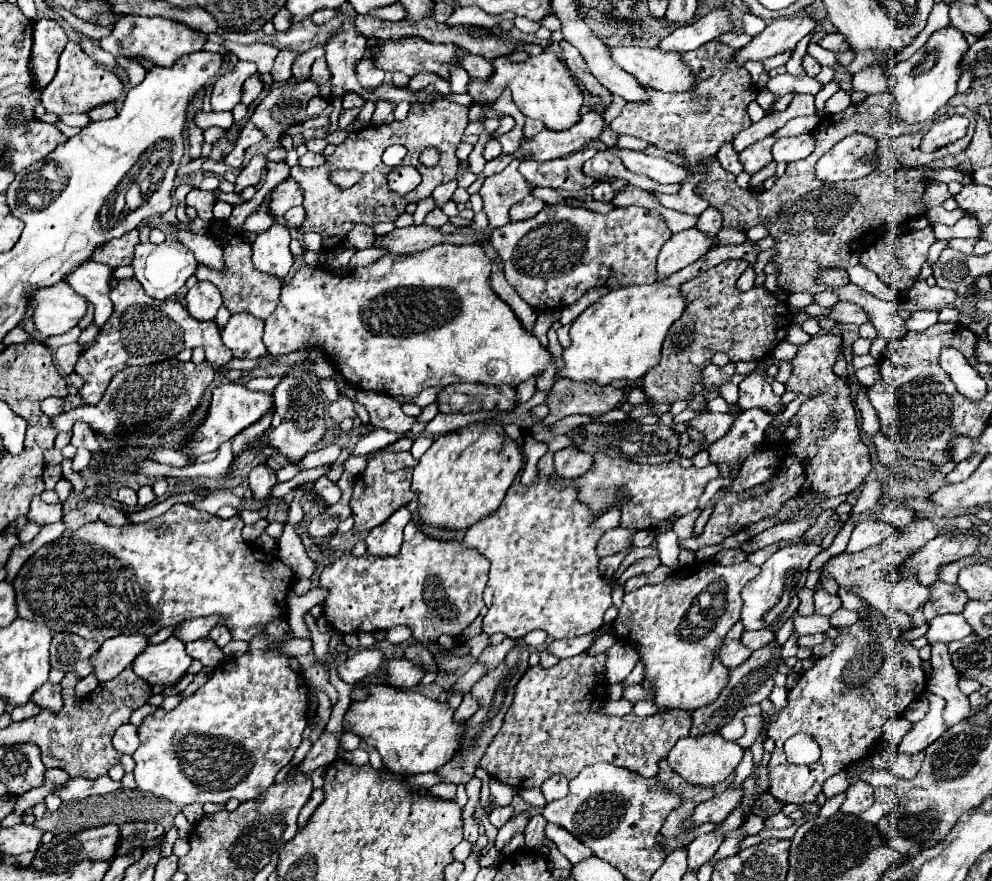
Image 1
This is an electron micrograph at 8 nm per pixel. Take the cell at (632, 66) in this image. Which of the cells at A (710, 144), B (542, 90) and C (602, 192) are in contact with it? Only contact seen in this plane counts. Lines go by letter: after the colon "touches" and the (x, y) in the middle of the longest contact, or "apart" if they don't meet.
A: touches (676, 92)
B: apart
C: apart

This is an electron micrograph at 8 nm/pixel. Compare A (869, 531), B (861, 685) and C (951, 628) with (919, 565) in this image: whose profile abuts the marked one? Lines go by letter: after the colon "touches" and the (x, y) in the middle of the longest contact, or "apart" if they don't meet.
A: apart
B: apart
C: apart

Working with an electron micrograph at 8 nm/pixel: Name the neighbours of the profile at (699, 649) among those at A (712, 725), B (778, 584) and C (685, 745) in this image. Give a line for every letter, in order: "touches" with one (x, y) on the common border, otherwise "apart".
A: touches (723, 686)
B: touches (740, 593)
C: apart

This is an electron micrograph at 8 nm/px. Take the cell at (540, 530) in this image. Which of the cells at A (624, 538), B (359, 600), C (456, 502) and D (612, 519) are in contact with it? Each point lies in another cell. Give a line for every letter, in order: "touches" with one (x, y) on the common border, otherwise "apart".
A: touches (596, 543)
B: touches (483, 555)
C: touches (496, 509)
D: touches (596, 528)

